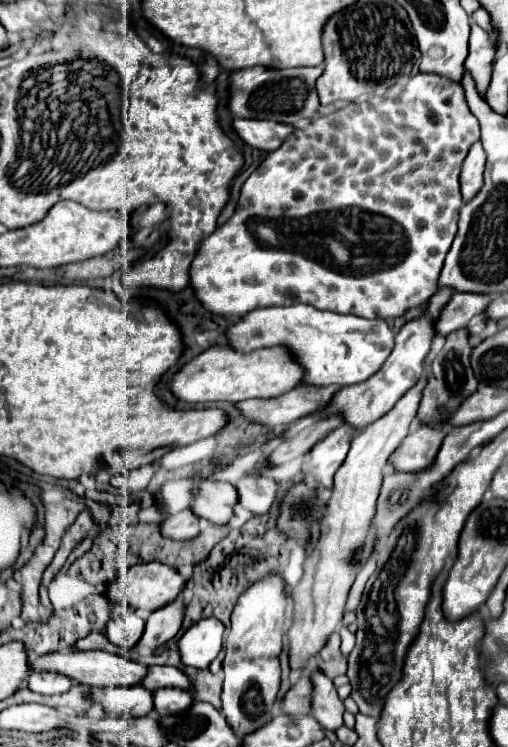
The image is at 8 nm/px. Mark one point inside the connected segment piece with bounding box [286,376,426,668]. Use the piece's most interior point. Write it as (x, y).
(332, 567)

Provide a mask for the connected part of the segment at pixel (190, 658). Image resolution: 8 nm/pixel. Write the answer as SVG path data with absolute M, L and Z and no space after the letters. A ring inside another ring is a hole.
M204 618L192 624L178 640L178 652L184 666L206 670L222 650L224 626L216 618Z

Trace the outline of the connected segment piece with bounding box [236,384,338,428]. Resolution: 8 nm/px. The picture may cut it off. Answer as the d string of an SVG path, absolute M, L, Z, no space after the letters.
M298 384L294 390L278 396L278 398L264 398L264 400L244 400L236 406L254 422L266 426L288 426L304 416L314 414L330 404L330 398L336 394L338 386L310 386Z

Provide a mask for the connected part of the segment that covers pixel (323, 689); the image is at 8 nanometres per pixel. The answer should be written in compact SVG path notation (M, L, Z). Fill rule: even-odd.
M318 668L310 674L310 680L314 682L314 698L310 706L310 714L320 722L324 730L336 730L342 726L342 712L344 704L338 700L336 686L326 674L322 674Z

